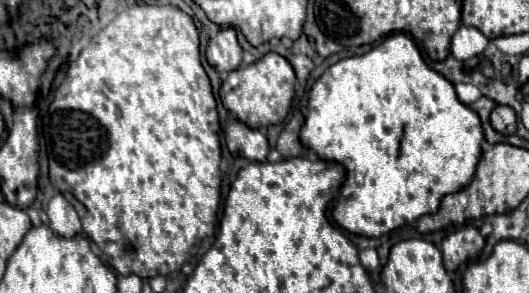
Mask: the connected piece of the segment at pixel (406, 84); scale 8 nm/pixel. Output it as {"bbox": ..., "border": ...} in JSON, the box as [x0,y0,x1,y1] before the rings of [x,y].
{"bbox":[301,33,483,237],"border":[[[393,33],[389,35],[379,47],[371,49],[369,53],[365,55],[357,55],[357,57],[347,57],[347,59],[341,59],[339,63],[331,65],[317,81],[315,85],[311,87],[309,91],[309,115],[305,119],[305,125],[301,129],[301,143],[305,147],[311,147],[321,159],[327,159],[327,161],[337,161],[345,167],[347,171],[347,179],[339,191],[339,197],[337,197],[337,203],[335,203],[335,209],[333,209],[333,219],[339,223],[339,227],[343,227],[345,231],[349,233],[355,233],[355,235],[363,235],[363,237],[381,237],[405,223],[413,223],[415,219],[419,219],[421,215],[429,215],[429,213],[435,213],[439,209],[439,203],[445,195],[449,193],[457,193],[459,189],[467,187],[471,183],[471,177],[475,175],[475,167],[479,163],[479,157],[483,153],[481,145],[483,145],[483,127],[481,127],[481,121],[479,121],[479,115],[463,105],[459,99],[457,99],[457,93],[455,93],[455,87],[437,71],[433,71],[421,57],[421,51],[417,49],[415,41],[411,37],[407,37],[405,33]]]}

